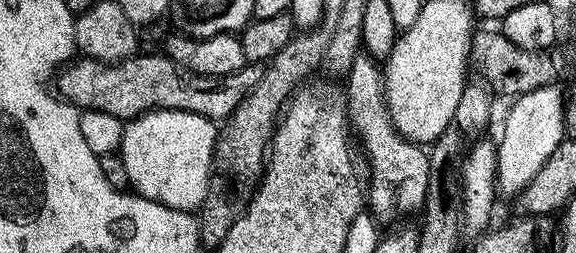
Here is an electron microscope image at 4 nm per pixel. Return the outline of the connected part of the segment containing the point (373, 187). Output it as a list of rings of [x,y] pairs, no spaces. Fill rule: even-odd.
[[[358,54],[352,62],[349,75],[344,80],[346,93],[346,107],[350,110],[350,127],[362,139],[362,148],[370,159],[368,164],[368,208],[379,221],[394,220],[397,216],[406,216],[409,212],[417,213],[425,205],[426,191],[430,185],[430,156],[425,147],[413,144],[405,140],[398,127],[394,125],[394,119],[390,117],[390,111],[386,109],[386,93],[382,91],[383,69],[379,61],[370,54]]]

